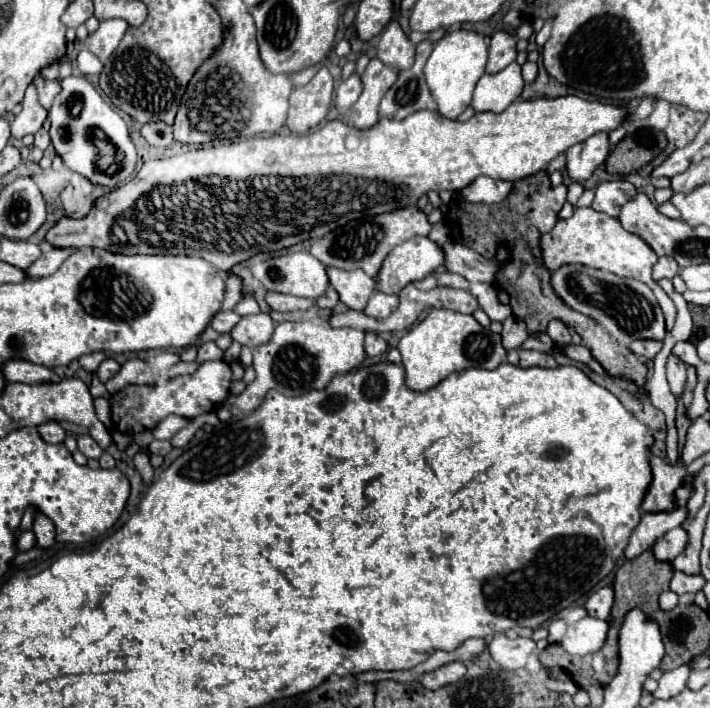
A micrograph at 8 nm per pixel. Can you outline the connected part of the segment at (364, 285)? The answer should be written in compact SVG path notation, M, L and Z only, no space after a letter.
M326 267L328 269L328 281L330 285L338 291L340 301L350 307L350 309L364 309L366 301L374 293L374 279L368 277L362 269L336 269L336 267Z

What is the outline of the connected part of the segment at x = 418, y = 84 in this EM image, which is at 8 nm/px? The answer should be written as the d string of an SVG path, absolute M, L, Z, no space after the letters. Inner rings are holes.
M422 41L416 45L416 59L410 69L400 71L396 83L388 89L380 103L380 117L390 119L404 119L406 115L428 109L436 111L436 101L424 81L422 67L432 53L432 43Z

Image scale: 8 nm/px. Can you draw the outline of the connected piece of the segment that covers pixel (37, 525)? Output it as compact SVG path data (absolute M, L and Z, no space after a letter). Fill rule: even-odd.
M42 511L34 513L32 531L36 535L36 547L46 549L46 547L50 547L54 543L54 523Z

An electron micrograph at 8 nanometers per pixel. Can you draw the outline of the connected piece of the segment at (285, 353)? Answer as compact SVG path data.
M296 321L278 323L272 339L252 349L254 353L252 367L256 371L256 379L240 395L228 395L226 405L240 407L240 411L248 413L254 411L264 401L270 389L276 389L286 397L296 397L312 389L324 389L334 375L352 371L364 361L366 357L364 335L366 331L348 329L348 327L334 329L326 323L318 325L296 323Z

